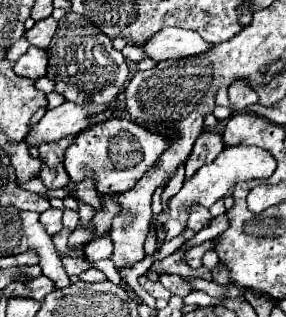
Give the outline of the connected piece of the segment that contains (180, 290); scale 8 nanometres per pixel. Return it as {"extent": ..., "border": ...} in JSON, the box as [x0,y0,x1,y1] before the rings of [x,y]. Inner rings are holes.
{"extent":[160,273,194,297],"border":[[[160,273],[160,283],[162,283],[166,289],[170,289],[172,293],[180,295],[180,297],[186,297],[186,295],[190,295],[190,293],[194,291],[194,289],[192,289],[192,285],[190,285],[184,277],[180,277],[180,275]]]}

